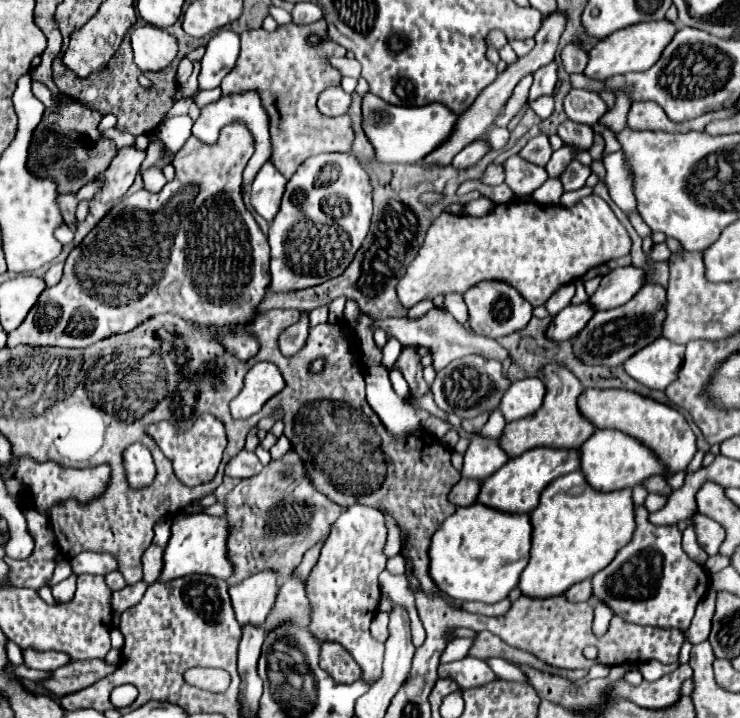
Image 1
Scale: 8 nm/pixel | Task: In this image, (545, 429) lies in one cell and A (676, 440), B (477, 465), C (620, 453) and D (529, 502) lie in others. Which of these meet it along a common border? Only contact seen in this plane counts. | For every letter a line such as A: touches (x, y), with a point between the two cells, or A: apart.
A: touches (582, 413)
B: touches (504, 449)
C: touches (587, 438)
D: touches (545, 446)

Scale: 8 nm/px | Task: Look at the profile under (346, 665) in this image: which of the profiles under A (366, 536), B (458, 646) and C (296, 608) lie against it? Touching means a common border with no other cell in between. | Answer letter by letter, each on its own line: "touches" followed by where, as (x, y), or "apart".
A: touches (349, 653)
B: apart
C: apart

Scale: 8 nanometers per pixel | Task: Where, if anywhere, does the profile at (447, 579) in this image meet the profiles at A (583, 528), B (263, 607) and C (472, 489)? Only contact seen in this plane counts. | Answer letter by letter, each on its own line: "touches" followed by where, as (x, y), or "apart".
A: touches (529, 550)
B: apart
C: touches (466, 505)

